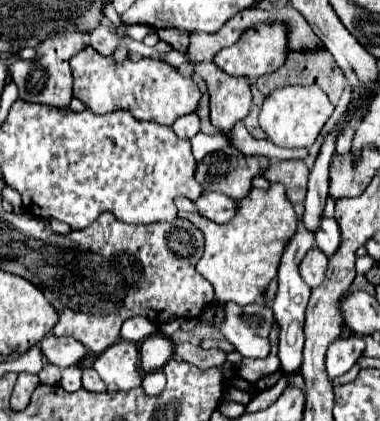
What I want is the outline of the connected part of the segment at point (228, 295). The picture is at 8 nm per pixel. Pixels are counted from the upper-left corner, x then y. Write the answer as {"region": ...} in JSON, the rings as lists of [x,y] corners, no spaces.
{"region":[[[271,184],[269,190],[253,188],[245,200],[239,200],[235,220],[227,224],[215,224],[201,218],[200,214],[181,210],[178,215],[191,220],[205,234],[205,252],[197,262],[197,272],[215,288],[215,300],[235,304],[251,304],[263,294],[269,282],[277,276],[283,248],[297,232],[299,222],[281,184]]]}

